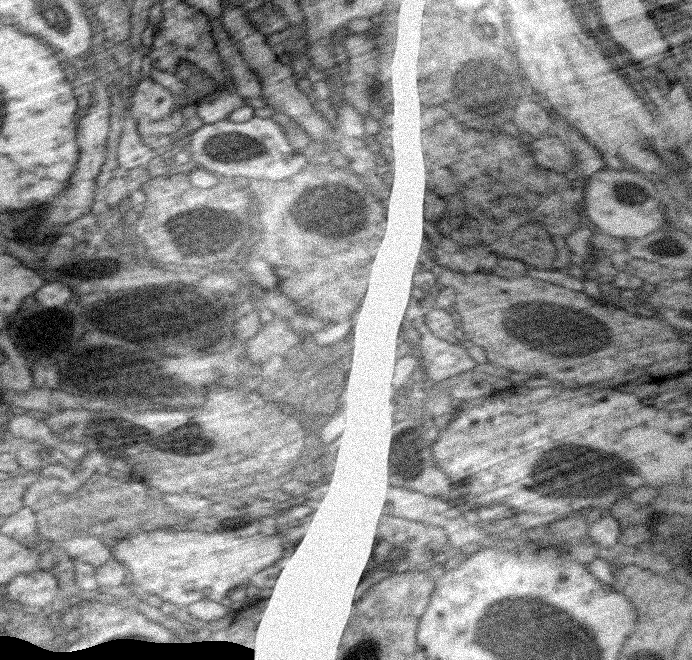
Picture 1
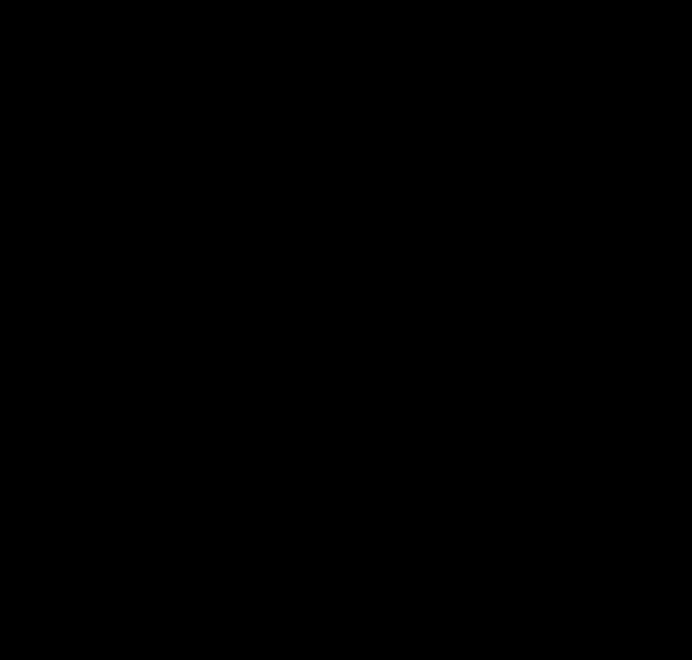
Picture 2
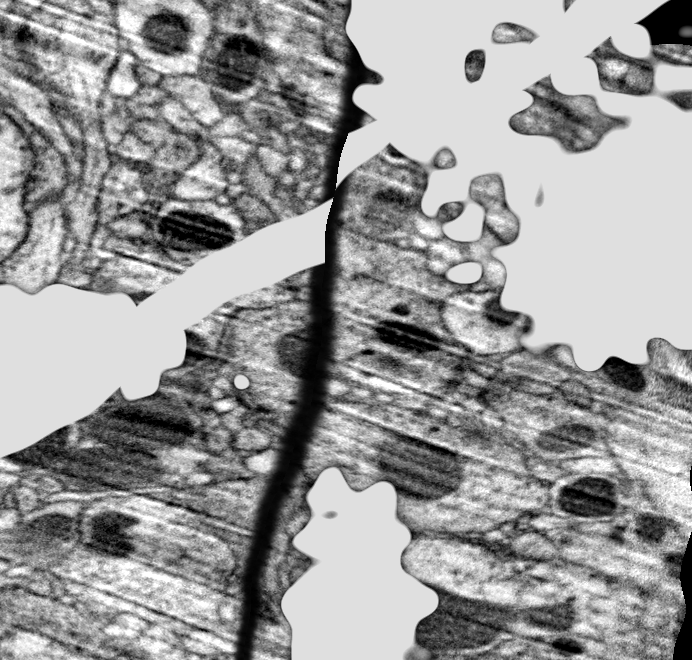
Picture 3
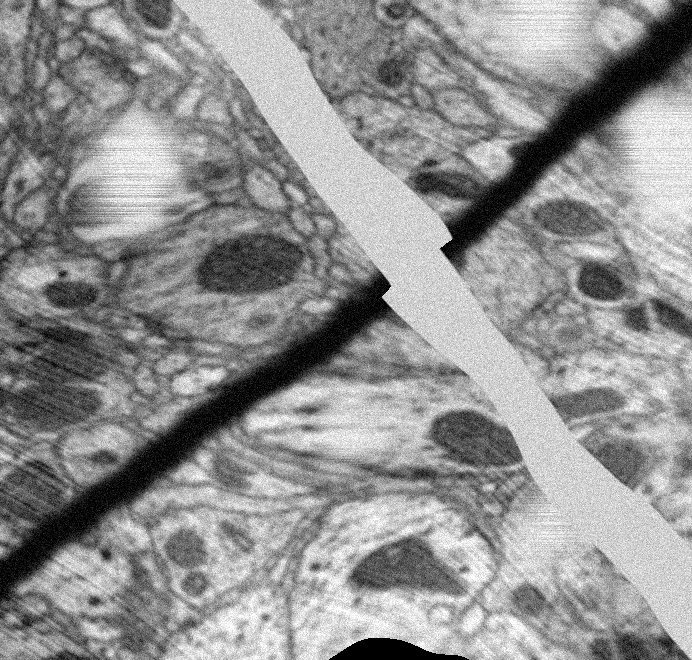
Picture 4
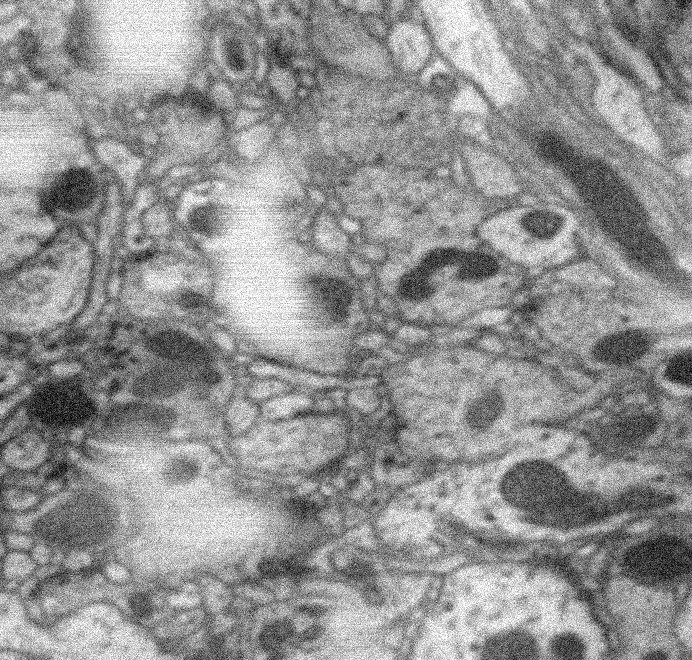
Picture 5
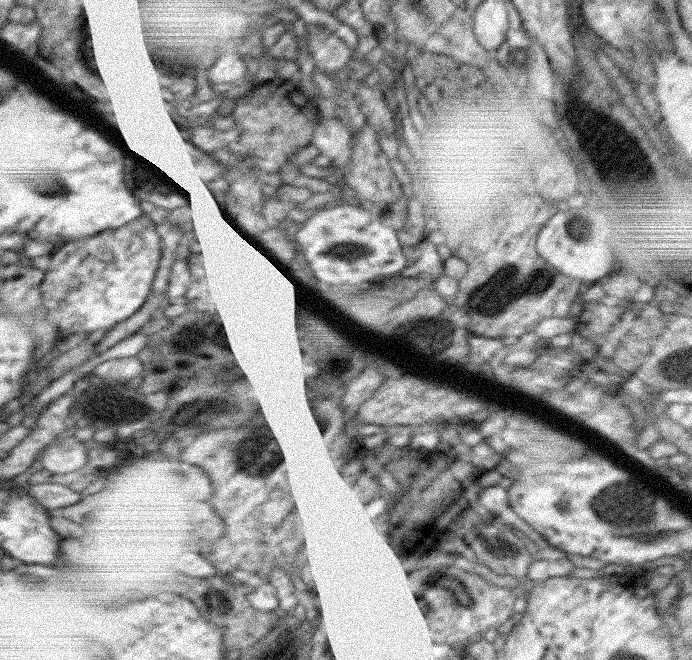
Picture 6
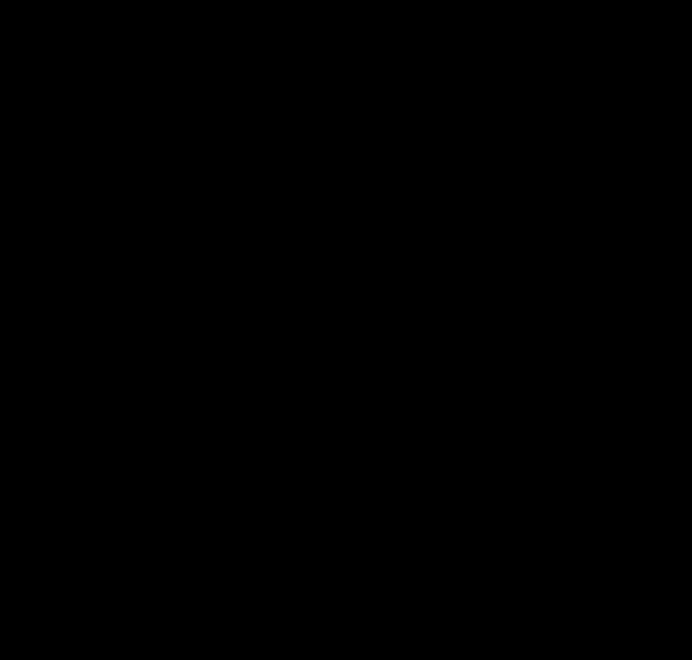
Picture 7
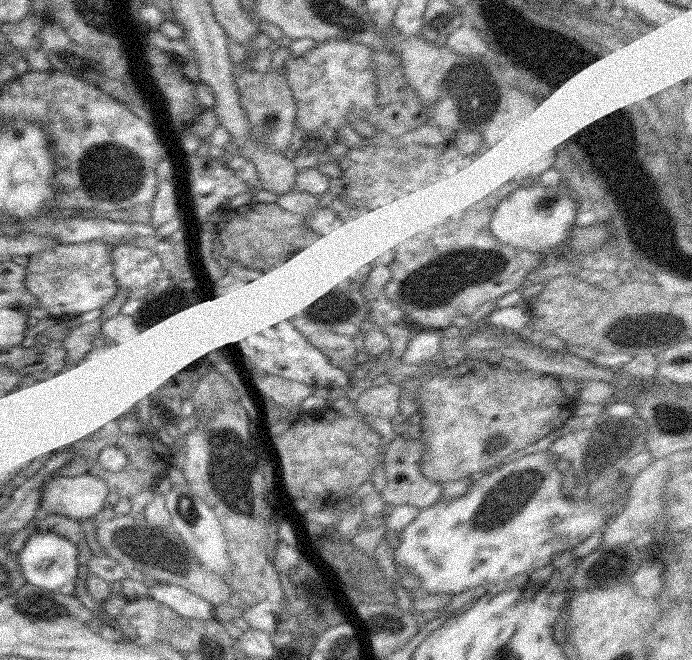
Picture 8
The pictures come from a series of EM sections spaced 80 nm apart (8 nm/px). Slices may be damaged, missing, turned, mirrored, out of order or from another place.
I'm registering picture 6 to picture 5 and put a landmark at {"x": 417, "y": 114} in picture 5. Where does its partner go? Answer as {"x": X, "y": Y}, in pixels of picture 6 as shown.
{"x": 495, "y": 92}

